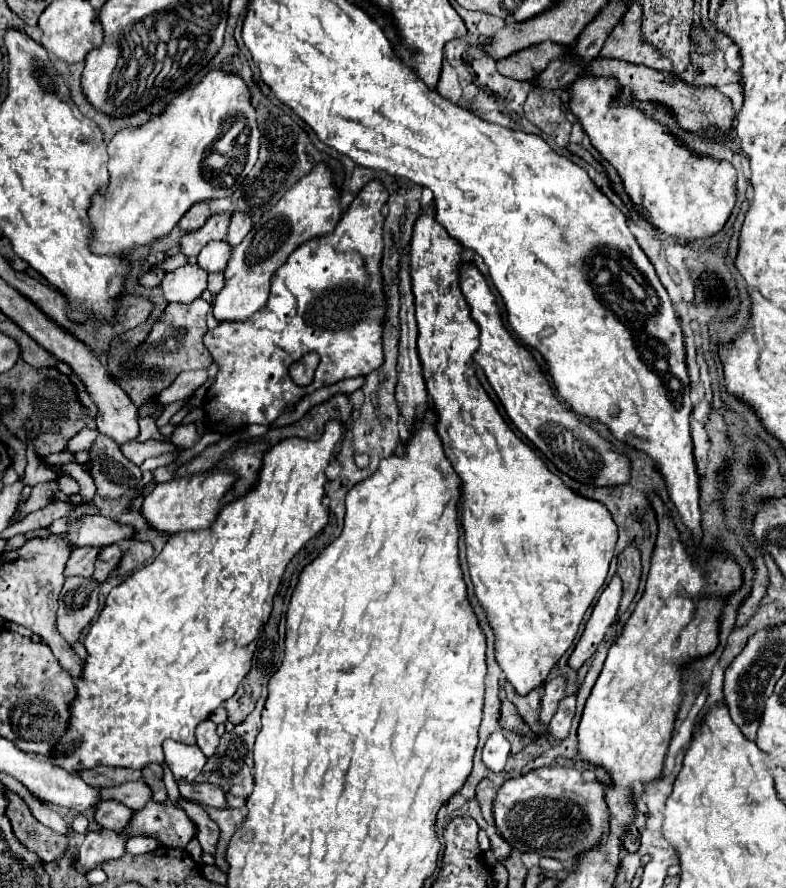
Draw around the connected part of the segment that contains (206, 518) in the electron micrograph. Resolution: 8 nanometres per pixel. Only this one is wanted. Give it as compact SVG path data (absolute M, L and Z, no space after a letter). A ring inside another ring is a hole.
M209 470L209 474L203 472L193 478L163 482L143 500L139 512L153 530L167 536L179 532L205 530L213 524L219 512L219 500L229 490L229 484L233 484L233 476L229 476L229 472L217 472L217 470Z

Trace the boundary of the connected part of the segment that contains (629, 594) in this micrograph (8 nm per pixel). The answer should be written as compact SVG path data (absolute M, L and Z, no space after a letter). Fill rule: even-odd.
M627 546L619 558L617 558L617 574L623 580L623 596L621 596L621 606L617 612L617 620L613 628L617 628L619 618L627 612L633 596L637 594L639 586L639 576L641 576L641 560L639 560L639 550L635 546Z

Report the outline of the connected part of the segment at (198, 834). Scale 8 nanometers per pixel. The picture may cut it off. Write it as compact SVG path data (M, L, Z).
M179 798L177 800L177 806L183 808L187 812L187 816L193 820L193 824L195 824L195 838L199 840L201 848L205 852L211 852L213 854L213 848L215 848L217 836L219 836L217 824L213 824L213 820L207 816L207 812L199 804L195 804L191 800Z

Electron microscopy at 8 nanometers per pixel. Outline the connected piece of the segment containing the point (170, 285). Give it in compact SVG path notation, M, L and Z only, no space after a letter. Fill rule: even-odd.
M185 264L173 272L167 272L159 286L167 302L189 304L207 288L207 272L201 270L197 264Z

